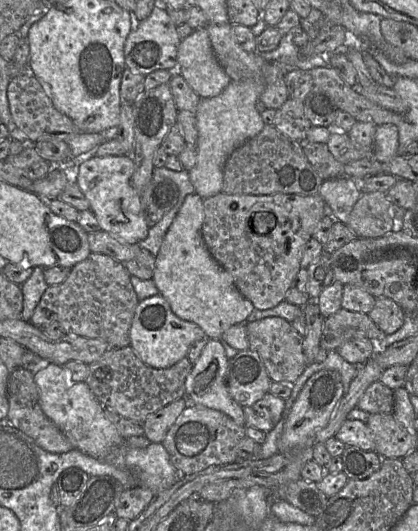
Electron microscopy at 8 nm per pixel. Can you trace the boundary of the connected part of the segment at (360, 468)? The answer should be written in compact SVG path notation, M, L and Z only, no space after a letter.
M346 446L340 457L342 472L351 480L368 478L380 469L383 460L375 451L365 451L356 446Z

